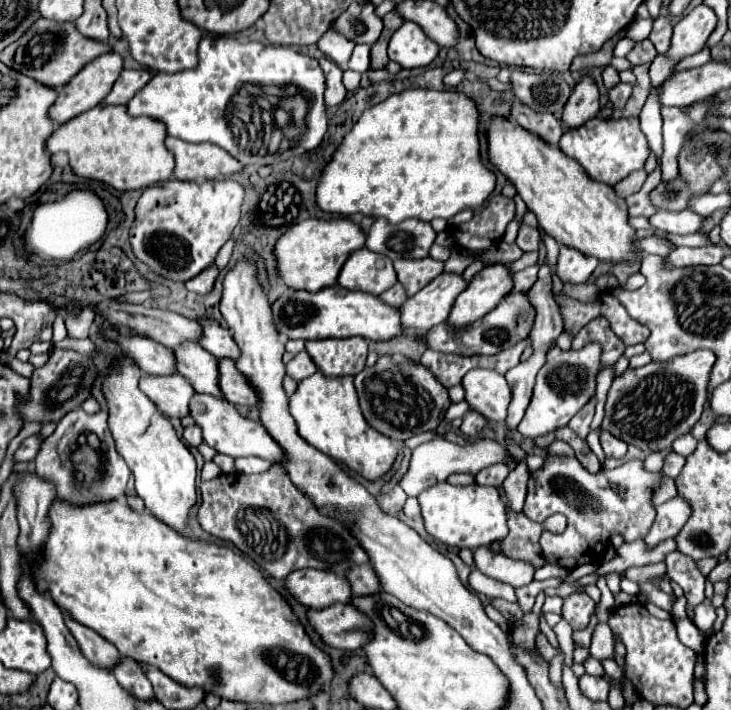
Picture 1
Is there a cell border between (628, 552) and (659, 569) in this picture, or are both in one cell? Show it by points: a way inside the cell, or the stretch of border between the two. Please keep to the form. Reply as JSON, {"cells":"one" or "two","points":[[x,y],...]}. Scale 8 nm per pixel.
{"cells":"two","points":[[623,575],[631,567],[646,566],[649,564],[656,564],[664,561]]}

